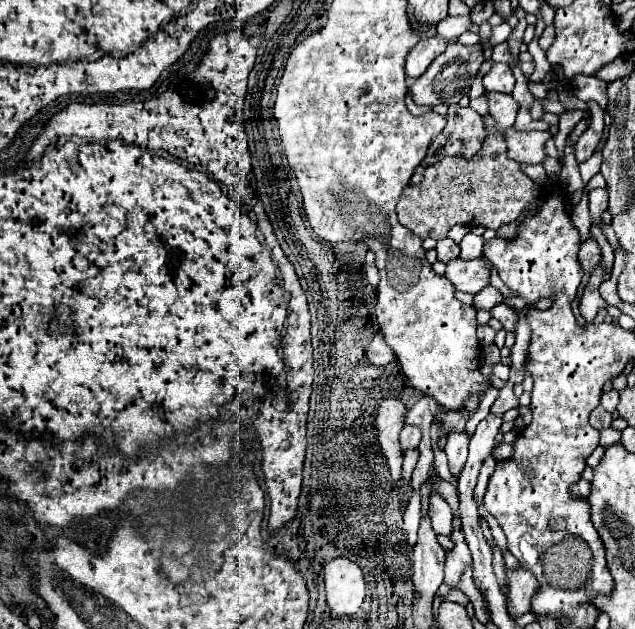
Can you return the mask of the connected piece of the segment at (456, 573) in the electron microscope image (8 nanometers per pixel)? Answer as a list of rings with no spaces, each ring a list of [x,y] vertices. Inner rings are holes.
[[[461,519],[453,521],[453,533],[451,539],[455,541],[453,551],[447,555],[445,561],[445,583],[455,589],[463,571],[471,565],[471,553],[467,549],[467,543],[463,541],[463,531],[461,531]]]

